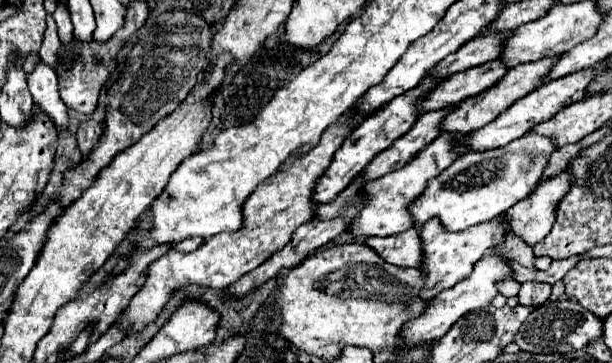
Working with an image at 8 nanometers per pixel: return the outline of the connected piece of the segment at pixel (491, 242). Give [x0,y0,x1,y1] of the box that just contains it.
[419,214,511,300]

